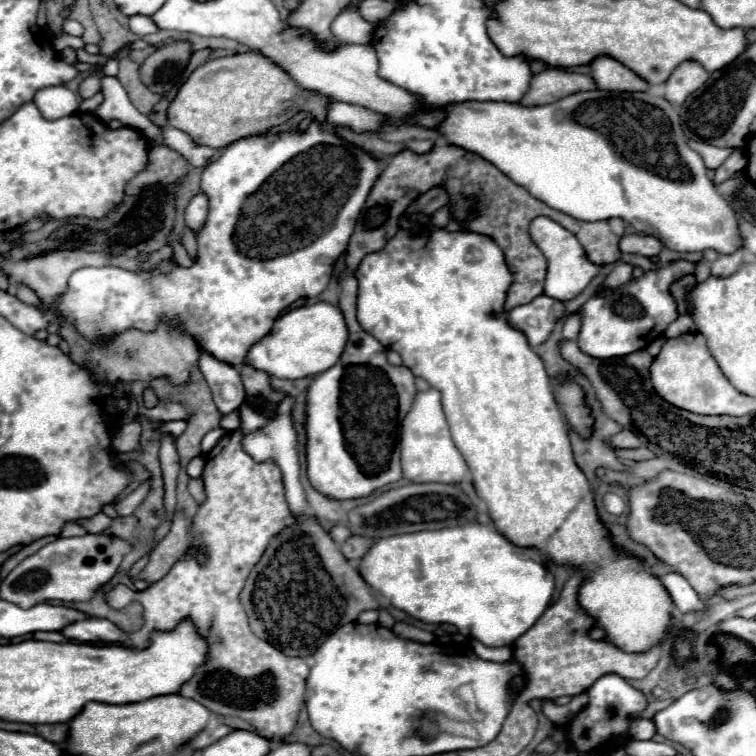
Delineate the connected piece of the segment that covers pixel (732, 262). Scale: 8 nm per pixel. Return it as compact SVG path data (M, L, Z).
M736 251L732 255L718 255L718 259L712 263L712 277L730 277L738 271L742 265L742 251Z

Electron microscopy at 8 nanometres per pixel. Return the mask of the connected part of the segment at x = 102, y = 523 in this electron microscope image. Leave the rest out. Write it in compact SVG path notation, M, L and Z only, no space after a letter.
M98 513L98 515L94 515L92 519L82 519L82 521L78 521L78 523L84 525L90 533L102 533L104 529L108 529L108 527L112 525L112 519L106 517L104 513Z

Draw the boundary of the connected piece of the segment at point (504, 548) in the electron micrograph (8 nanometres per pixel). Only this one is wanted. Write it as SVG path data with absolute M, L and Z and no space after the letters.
M464 525L464 527L452 527L452 529L448 527L448 529L438 529L438 531L418 531L418 533L404 533L404 535L390 535L390 537L384 537L384 539L376 539L374 545L360 559L360 575L370 587L374 587L378 593L382 593L390 601L392 607L396 607L396 609L400 609L400 611L408 613L410 617L420 619L424 623L456 625L462 635L472 635L474 639L478 639L486 647L512 647L516 643L516 639L520 635L524 635L538 621L538 617L548 607L548 603L552 599L552 591L554 591L554 577L546 569L546 565L542 561L542 555L536 549L516 547L508 539L504 539L494 527L486 527L486 525Z

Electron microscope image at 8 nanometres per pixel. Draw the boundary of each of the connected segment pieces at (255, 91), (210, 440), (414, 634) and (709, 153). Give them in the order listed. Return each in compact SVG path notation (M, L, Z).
M260 51L236 53L232 57L210 59L200 65L178 89L168 107L168 123L192 135L200 145L226 147L242 137L258 135L288 121L298 111L314 113L316 121L326 121L332 99L316 91L304 91L280 65Z
M220 427L218 429L212 429L204 439L202 439L202 453L208 453L216 443L218 443L218 439L224 435L226 431L222 431Z
M398 621L392 631L396 631L396 635L404 637L404 639L412 639L412 641L420 641L420 643L432 643L434 641L434 633L428 633L424 629L418 629L410 623L404 623L404 621Z
M688 141L688 147L694 149L702 159L704 159L704 165L708 169L716 169L724 163L724 159L732 153L732 149L720 149L720 147L712 147L710 143L702 143L702 141Z

